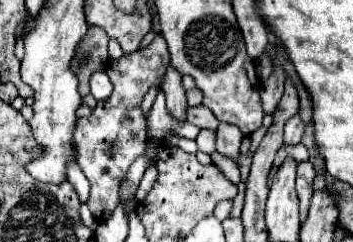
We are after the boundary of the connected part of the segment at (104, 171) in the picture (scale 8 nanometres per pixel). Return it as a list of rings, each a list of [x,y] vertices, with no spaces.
[[[157,34],[145,50],[137,50],[133,54],[125,54],[123,58],[109,62],[107,74],[113,82],[113,94],[107,100],[97,102],[93,114],[89,118],[79,118],[75,126],[77,164],[81,166],[83,174],[91,184],[91,198],[87,204],[99,222],[107,220],[107,216],[111,216],[111,212],[119,204],[121,182],[125,180],[129,166],[135,162],[135,158],[139,158],[145,152],[147,130],[141,112],[141,100],[151,86],[161,84],[167,66],[169,52],[161,34]]]

